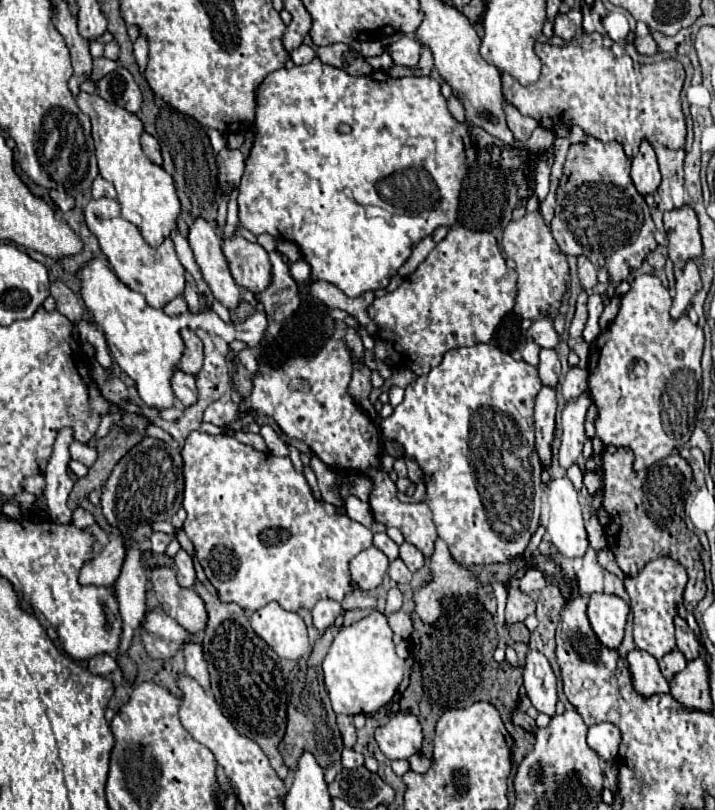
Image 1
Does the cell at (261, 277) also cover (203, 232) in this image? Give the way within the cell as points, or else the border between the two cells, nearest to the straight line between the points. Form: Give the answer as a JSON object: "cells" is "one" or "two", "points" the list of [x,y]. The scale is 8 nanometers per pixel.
{"cells":"two","points":[[221,238],[222,252],[228,261],[232,278],[241,287]]}

